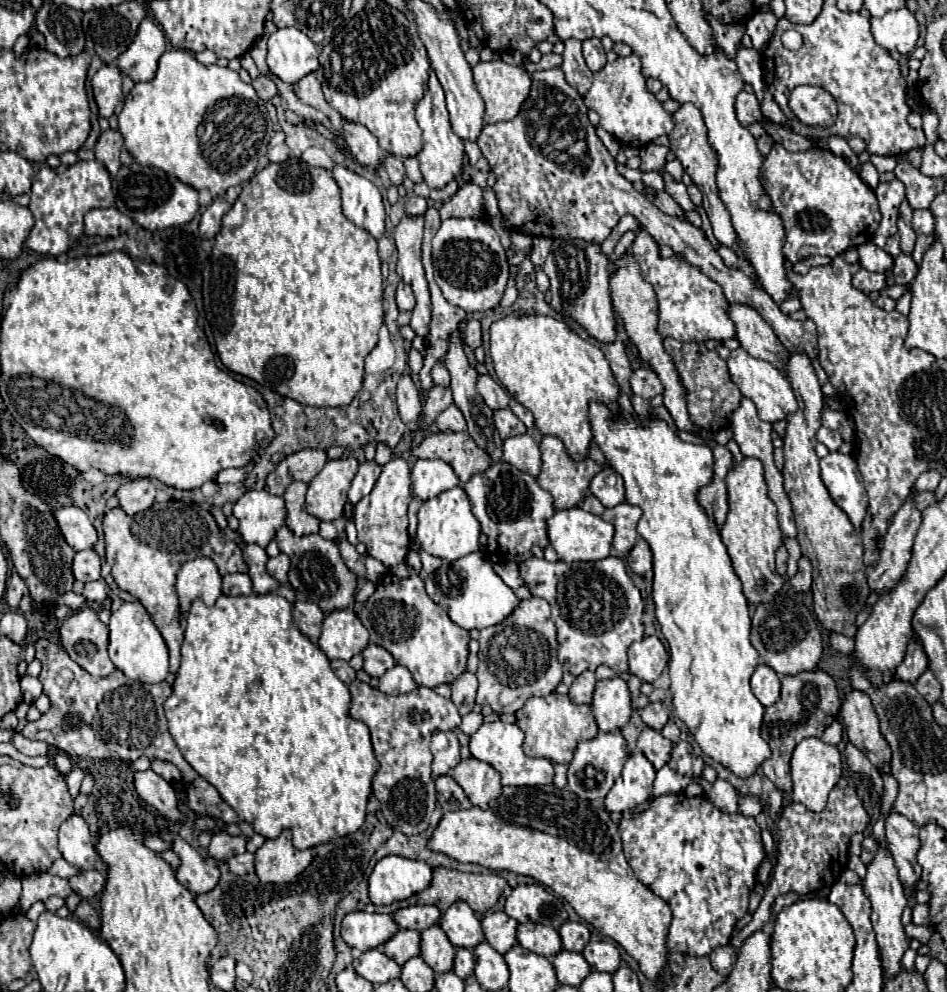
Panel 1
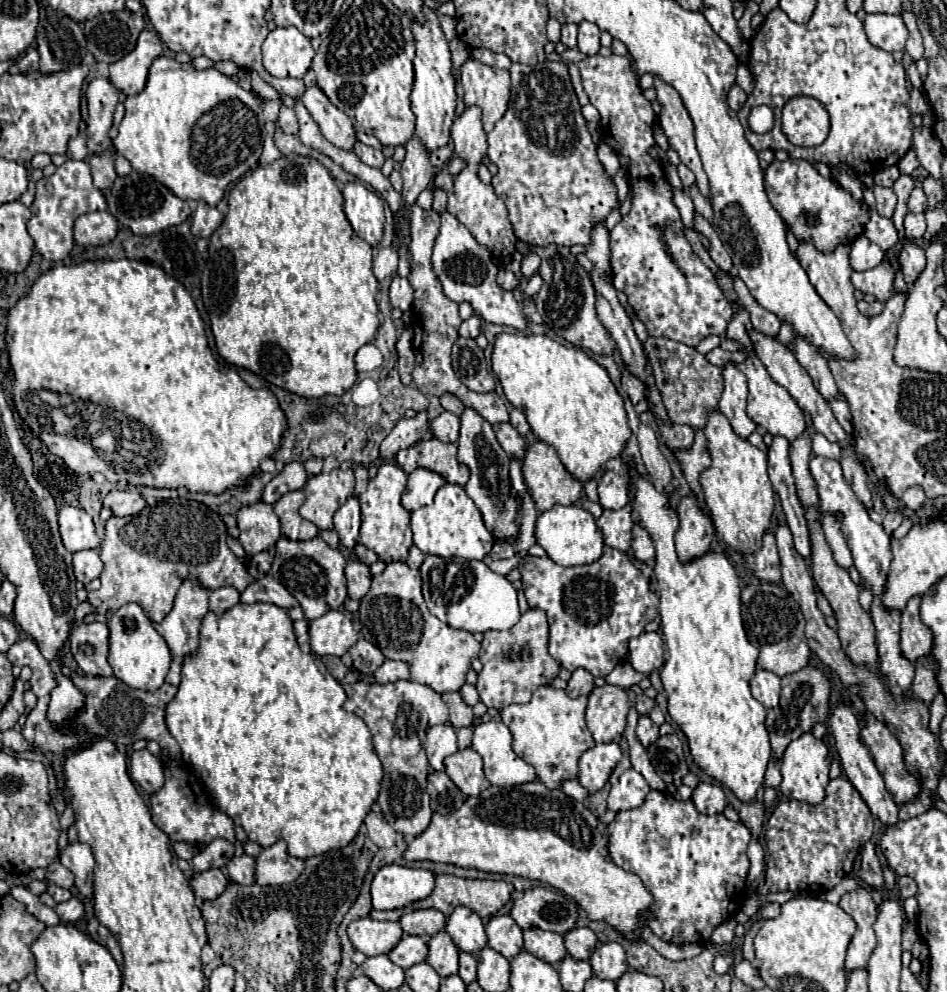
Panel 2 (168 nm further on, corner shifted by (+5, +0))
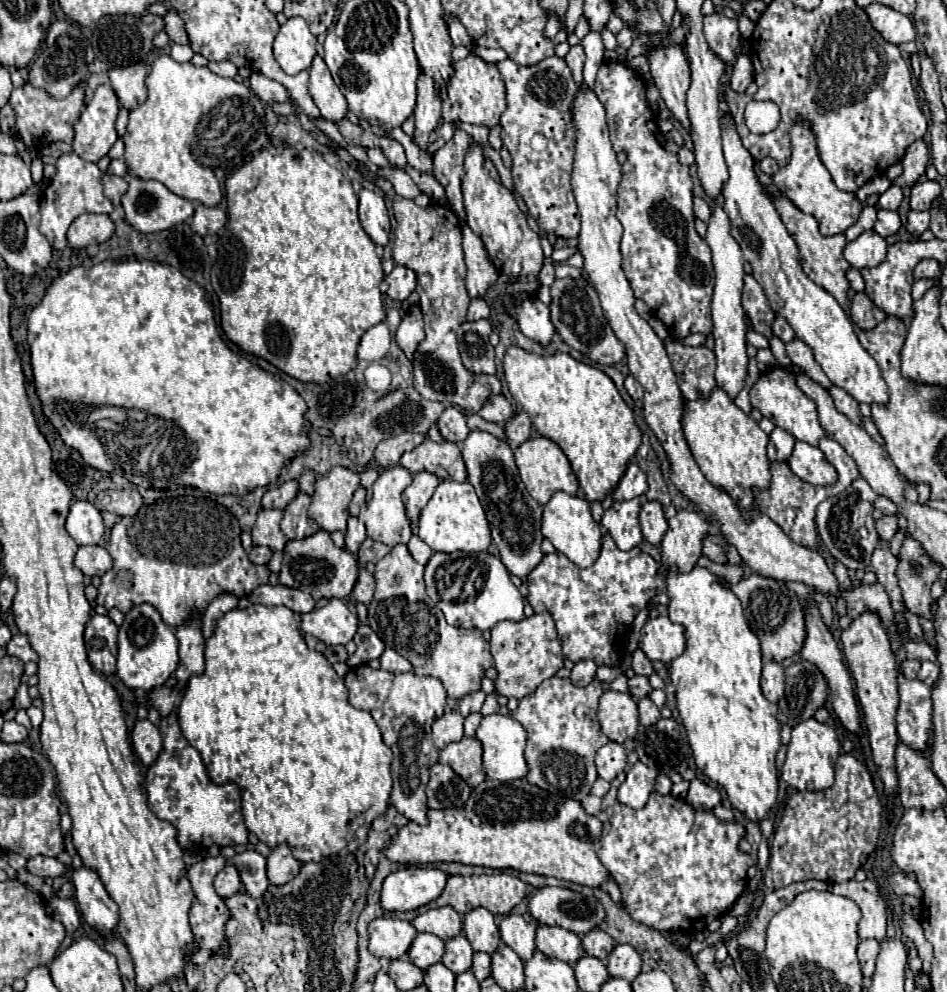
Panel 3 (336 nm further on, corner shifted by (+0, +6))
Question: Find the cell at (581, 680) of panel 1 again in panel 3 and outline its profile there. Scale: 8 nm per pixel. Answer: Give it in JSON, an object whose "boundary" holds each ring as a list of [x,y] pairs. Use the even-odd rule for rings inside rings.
{"boundary":[[[584,659],[584,661],[578,661],[572,669],[572,683],[578,685],[578,687],[586,687],[588,683],[592,683],[596,679],[596,663],[590,661],[590,659]]]}

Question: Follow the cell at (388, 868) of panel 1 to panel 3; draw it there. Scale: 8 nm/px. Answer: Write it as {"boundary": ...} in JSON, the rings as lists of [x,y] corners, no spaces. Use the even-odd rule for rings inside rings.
{"boundary":[[[402,867],[390,873],[382,885],[380,905],[384,911],[412,911],[434,901],[446,885],[448,875],[432,867]]]}

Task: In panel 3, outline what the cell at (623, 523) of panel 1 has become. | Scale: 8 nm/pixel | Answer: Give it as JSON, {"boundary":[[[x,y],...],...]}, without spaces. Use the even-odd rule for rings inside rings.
{"boundary":[[[634,497],[630,501],[614,501],[612,507],[606,509],[602,515],[600,521],[602,527],[610,533],[610,537],[622,551],[630,551],[642,541],[638,511],[640,511],[640,499]]]}

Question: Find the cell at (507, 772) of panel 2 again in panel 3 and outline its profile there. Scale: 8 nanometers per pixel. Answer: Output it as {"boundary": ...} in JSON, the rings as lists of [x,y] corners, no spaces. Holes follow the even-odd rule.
{"boundary":[[[500,713],[488,715],[482,719],[480,727],[476,729],[476,739],[484,747],[484,771],[488,779],[512,781],[512,779],[526,777],[528,771],[528,763],[524,759],[526,731],[518,721],[514,721],[510,715],[500,715]]]}

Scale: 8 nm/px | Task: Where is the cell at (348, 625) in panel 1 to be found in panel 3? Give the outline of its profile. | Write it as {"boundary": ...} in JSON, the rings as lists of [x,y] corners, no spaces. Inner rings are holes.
{"boundary":[[[330,599],[324,607],[302,615],[300,627],[304,633],[314,635],[326,645],[346,645],[356,635],[358,617],[344,601]]]}

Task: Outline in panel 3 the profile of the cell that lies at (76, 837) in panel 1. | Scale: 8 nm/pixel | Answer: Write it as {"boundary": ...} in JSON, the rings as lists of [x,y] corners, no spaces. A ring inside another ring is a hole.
{"boundary":[[[86,865],[72,871],[76,903],[84,919],[102,935],[114,933],[118,923],[118,905],[106,893],[98,873]]]}

